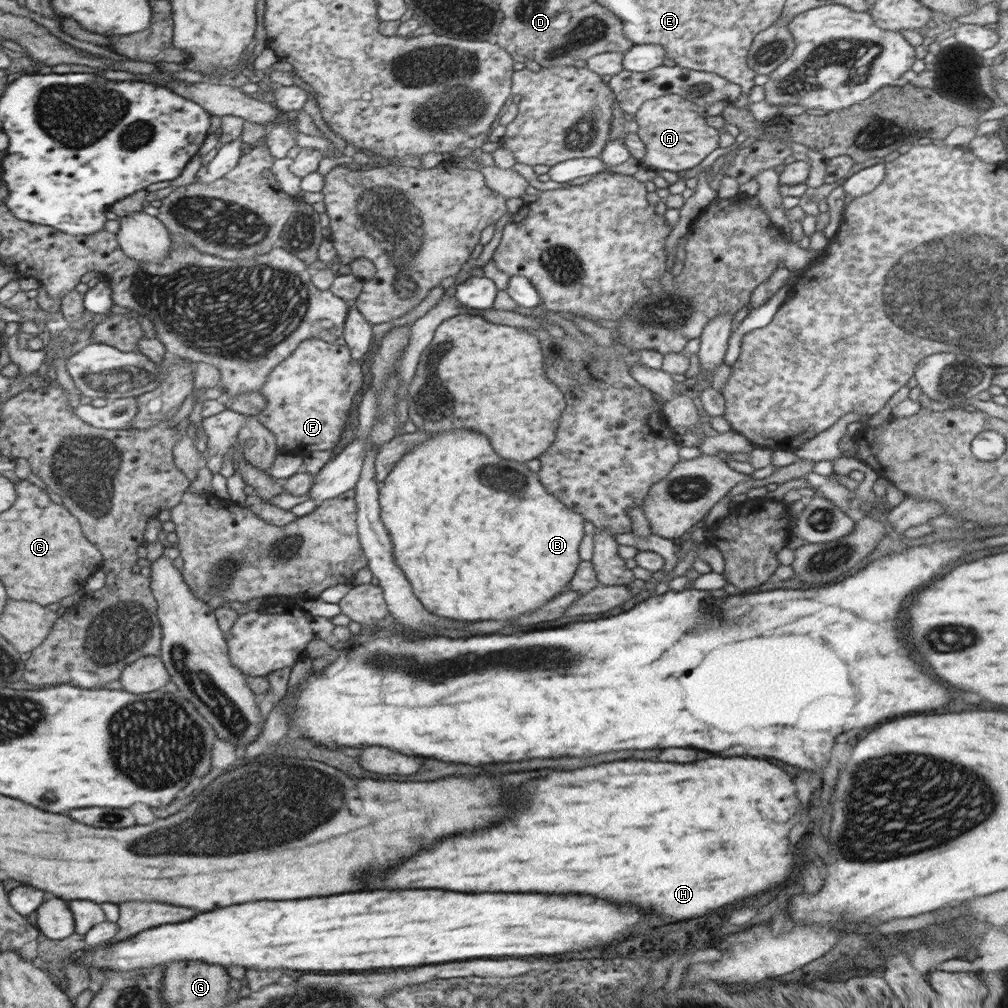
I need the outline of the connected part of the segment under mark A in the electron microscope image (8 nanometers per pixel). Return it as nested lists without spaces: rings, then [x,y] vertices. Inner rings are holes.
[[[668,94],[646,100],[634,114],[638,124],[636,134],[642,139],[646,153],[642,165],[658,170],[680,172],[698,166],[712,151],[719,148],[718,129],[706,124],[706,115],[684,96]]]

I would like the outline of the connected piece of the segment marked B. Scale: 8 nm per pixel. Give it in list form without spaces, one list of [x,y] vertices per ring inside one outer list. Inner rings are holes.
[[[448,430],[448,432],[430,433],[430,437],[418,445],[414,445],[408,453],[402,455],[402,459],[396,461],[392,471],[380,485],[379,490],[380,517],[384,527],[390,533],[392,545],[394,545],[394,559],[406,579],[412,585],[412,592],[420,603],[437,616],[456,621],[482,621],[502,620],[512,621],[523,614],[530,613],[538,607],[546,604],[552,597],[556,597],[566,590],[568,583],[574,577],[578,565],[581,563],[578,555],[578,546],[584,538],[584,523],[587,521],[584,515],[568,509],[558,497],[549,493],[538,480],[538,475],[531,472],[526,463],[519,463],[504,458],[494,458],[494,450],[488,442],[488,438],[480,432],[470,430]]]

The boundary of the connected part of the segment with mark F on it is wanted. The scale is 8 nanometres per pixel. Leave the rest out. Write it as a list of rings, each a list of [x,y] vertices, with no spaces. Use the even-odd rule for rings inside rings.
[[[316,337],[304,340],[290,356],[268,374],[268,377],[264,376],[259,394],[265,399],[265,408],[256,417],[275,434],[280,454],[308,457],[316,450],[333,449],[346,428],[346,418],[350,414],[354,396],[358,394],[360,388],[364,388],[365,373],[362,360],[353,360],[346,346],[318,340]]]

